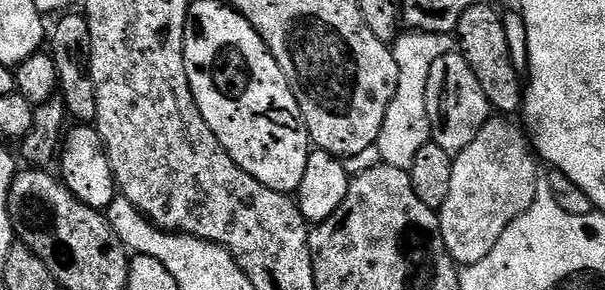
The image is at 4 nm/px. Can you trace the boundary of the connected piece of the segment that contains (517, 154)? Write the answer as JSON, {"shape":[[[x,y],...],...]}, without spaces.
{"shape":[[[491,117],[480,128],[476,140],[464,152],[453,155],[452,185],[448,200],[438,212],[439,226],[449,254],[464,268],[484,260],[499,243],[508,224],[526,212],[536,196],[539,163],[527,135],[510,122],[513,121]]]}

